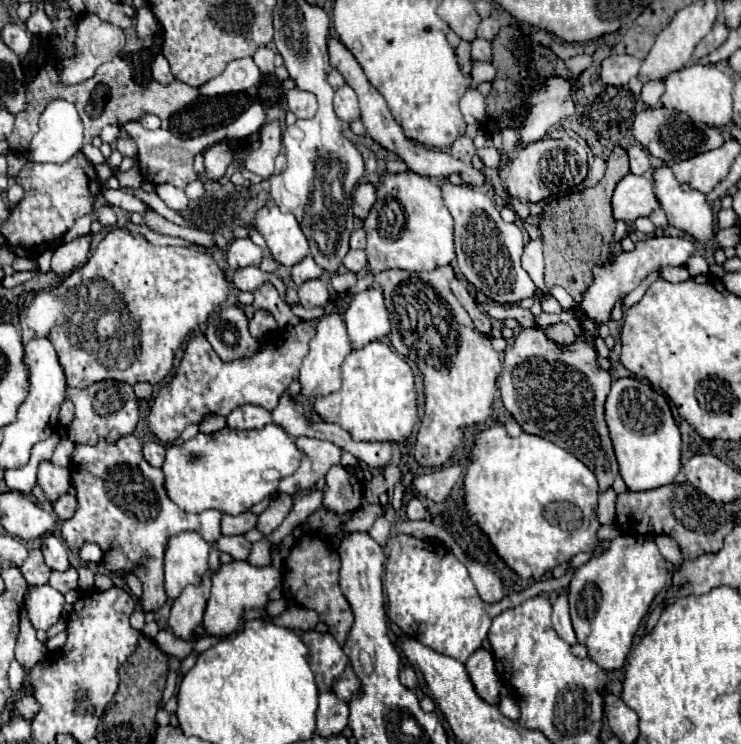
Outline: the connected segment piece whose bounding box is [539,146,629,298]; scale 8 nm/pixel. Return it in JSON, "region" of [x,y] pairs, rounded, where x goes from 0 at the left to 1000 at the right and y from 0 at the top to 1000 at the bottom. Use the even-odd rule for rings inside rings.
{"region":[[[830,196],[819,215],[819,231],[814,237],[814,247],[800,253],[789,253],[771,258],[744,269],[730,293],[730,320],[735,339],[735,384],[760,384],[773,401],[787,401],[787,390],[798,382],[798,360],[803,355],[814,355],[825,347],[827,336],[827,309],[830,293],[825,285],[825,263],[833,245],[849,234],[849,210],[843,199]]]}

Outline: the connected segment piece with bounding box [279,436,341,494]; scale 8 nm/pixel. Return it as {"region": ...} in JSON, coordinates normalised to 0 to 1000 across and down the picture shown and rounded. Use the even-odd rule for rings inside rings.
{"region":[[[404,586],[398,597],[409,608],[409,616],[406,616],[406,626],[393,640],[377,648],[377,661],[385,664],[401,664],[406,659],[422,656],[430,645],[439,642],[447,626],[457,624],[460,616],[460,602],[441,591]]]}

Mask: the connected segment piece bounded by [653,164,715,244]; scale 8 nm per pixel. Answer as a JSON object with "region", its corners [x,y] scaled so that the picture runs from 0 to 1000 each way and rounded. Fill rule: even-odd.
{"region":[[[895,220],[889,228],[884,228],[884,261],[900,288],[900,296],[908,306],[914,309],[922,309],[924,315],[930,315],[935,323],[951,328],[954,323],[960,323],[965,317],[965,288],[962,288],[962,274],[954,269],[954,263],[943,255],[933,255],[933,258],[922,258],[916,245],[911,242],[906,226],[900,220]]]}

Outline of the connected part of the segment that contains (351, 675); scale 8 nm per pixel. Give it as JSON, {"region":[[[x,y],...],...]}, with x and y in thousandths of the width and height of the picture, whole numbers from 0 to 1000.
{"region":[[[468,895],[468,898],[463,901],[463,906],[452,914],[449,930],[452,930],[455,935],[463,935],[463,941],[471,944],[471,938],[474,938],[482,927],[484,927],[484,917],[479,914],[479,903],[476,903],[474,895]]]}

